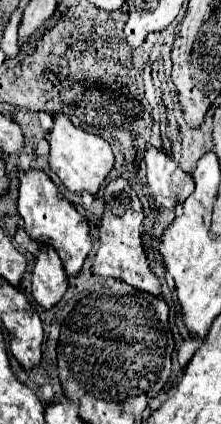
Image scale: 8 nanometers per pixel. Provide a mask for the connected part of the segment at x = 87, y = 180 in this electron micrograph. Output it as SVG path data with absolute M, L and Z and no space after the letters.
M62 113L54 115L54 127L50 131L48 143L50 143L48 163L50 163L50 169L60 177L60 181L70 191L78 191L78 193L88 191L88 193L96 195L98 187L102 185L102 181L114 167L114 153L112 153L110 145L102 137L86 133L80 127L74 127L74 123Z

